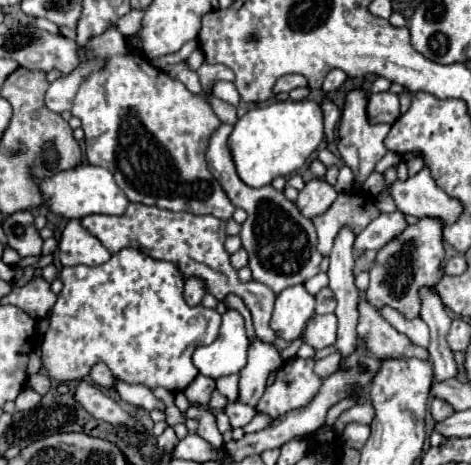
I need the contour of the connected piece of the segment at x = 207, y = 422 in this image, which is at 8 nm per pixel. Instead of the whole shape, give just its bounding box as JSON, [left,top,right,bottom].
[185,406,223,444]

